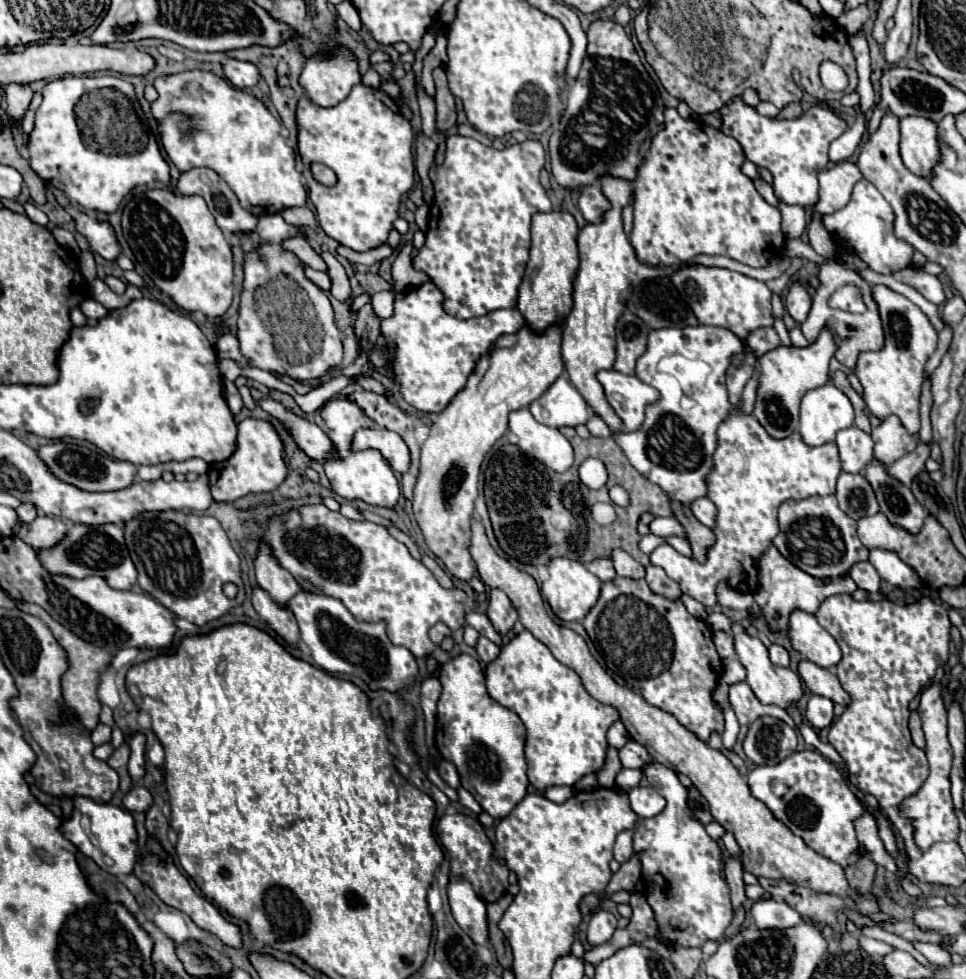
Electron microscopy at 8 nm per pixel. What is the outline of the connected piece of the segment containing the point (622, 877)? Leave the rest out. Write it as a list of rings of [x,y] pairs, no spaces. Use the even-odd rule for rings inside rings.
[[[634,852],[628,862],[620,866],[620,870],[612,876],[610,884],[606,886],[606,894],[612,894],[616,890],[632,890],[638,878],[642,876],[642,864],[640,864],[640,854]]]

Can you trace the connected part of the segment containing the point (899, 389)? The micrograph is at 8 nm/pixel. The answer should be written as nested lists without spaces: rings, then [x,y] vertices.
[[[872,286],[872,296],[878,304],[886,344],[878,352],[862,352],[856,364],[856,376],[864,386],[864,402],[876,418],[896,414],[910,434],[920,430],[920,392],[924,382],[924,364],[934,354],[938,344],[938,332],[928,316],[912,304],[906,296],[890,290],[888,286]]]

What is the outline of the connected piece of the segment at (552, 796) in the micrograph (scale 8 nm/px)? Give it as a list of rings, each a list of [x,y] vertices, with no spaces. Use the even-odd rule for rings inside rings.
[[[552,786],[550,790],[544,792],[544,796],[554,804],[564,804],[568,798],[574,796],[574,790],[568,786]]]

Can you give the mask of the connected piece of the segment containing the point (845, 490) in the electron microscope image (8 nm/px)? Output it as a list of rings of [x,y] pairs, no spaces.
[[[842,472],[838,478],[836,500],[840,510],[854,520],[860,520],[864,516],[874,516],[880,510],[876,494],[864,474]]]

